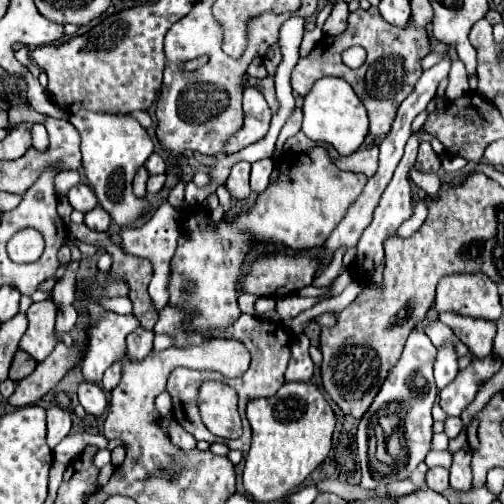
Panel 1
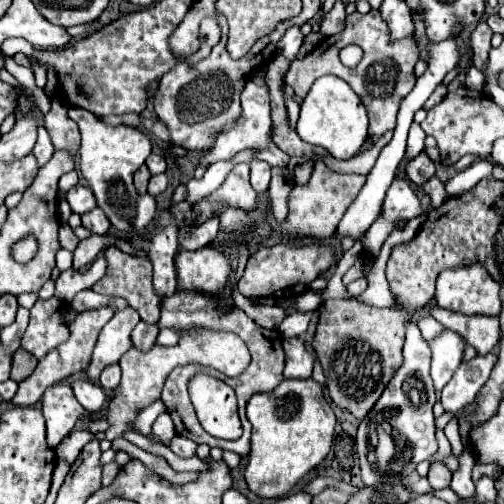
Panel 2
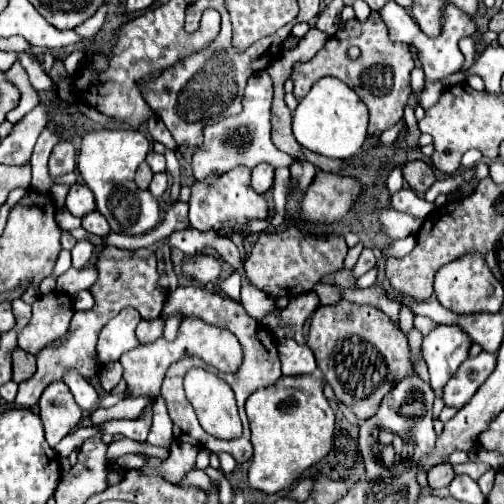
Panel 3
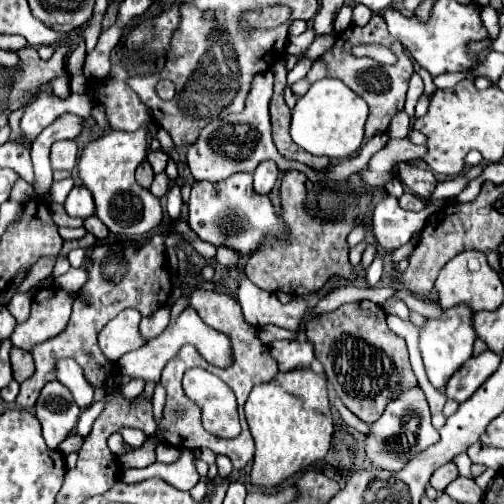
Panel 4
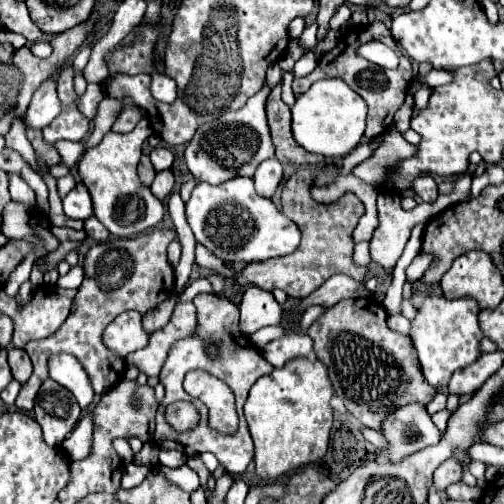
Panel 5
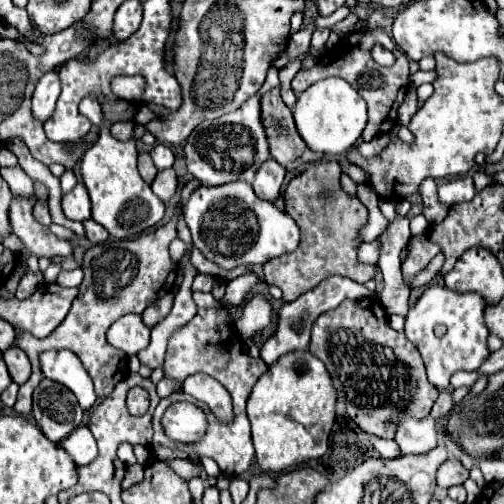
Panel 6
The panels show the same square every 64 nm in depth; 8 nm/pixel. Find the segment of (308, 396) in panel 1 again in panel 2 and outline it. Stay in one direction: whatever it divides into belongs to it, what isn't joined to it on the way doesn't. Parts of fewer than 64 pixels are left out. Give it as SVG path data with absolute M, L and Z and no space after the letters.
M308 378L308 380L282 380L272 392L260 392L248 400L246 416L252 424L252 450L248 456L246 466L246 484L248 488L258 494L260 498L278 498L284 496L288 490L296 486L296 482L312 468L316 468L330 452L336 416L330 404L324 398L322 386Z

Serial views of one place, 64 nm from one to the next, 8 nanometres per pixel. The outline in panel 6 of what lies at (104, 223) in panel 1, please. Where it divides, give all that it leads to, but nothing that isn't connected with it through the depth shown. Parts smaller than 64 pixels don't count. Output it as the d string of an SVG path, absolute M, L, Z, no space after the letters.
M92 218L90 220L84 220L82 222L84 228L86 228L86 238L92 242L92 244L102 244L106 238L108 238L108 232L104 226L96 224Z

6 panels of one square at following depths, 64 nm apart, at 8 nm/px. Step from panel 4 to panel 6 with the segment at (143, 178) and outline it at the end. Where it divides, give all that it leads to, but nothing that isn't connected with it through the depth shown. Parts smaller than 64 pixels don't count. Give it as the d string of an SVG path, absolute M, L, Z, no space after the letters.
M142 152L138 156L138 170L140 170L140 176L144 178L144 182L152 184L152 180L154 180L154 176L156 176L158 170L156 170L156 166L154 166L154 162L152 162L152 158L150 158L148 152Z

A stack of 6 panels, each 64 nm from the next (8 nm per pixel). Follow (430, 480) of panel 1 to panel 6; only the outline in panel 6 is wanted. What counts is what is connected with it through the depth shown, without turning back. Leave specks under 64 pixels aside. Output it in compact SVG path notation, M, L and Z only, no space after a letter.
M450 458L438 468L438 486L440 488L458 486L458 484L464 484L466 480L468 480L468 470L462 466L460 460Z

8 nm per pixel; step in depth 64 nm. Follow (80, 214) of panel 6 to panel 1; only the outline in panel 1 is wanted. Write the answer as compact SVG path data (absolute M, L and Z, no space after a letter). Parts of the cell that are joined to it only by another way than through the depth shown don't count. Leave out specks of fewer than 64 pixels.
M78 184L78 186L70 188L70 192L68 192L68 200L70 200L70 204L72 204L74 210L84 212L84 214L86 214L88 210L92 210L92 208L98 206L96 194L94 194L92 188L86 186L86 184Z

